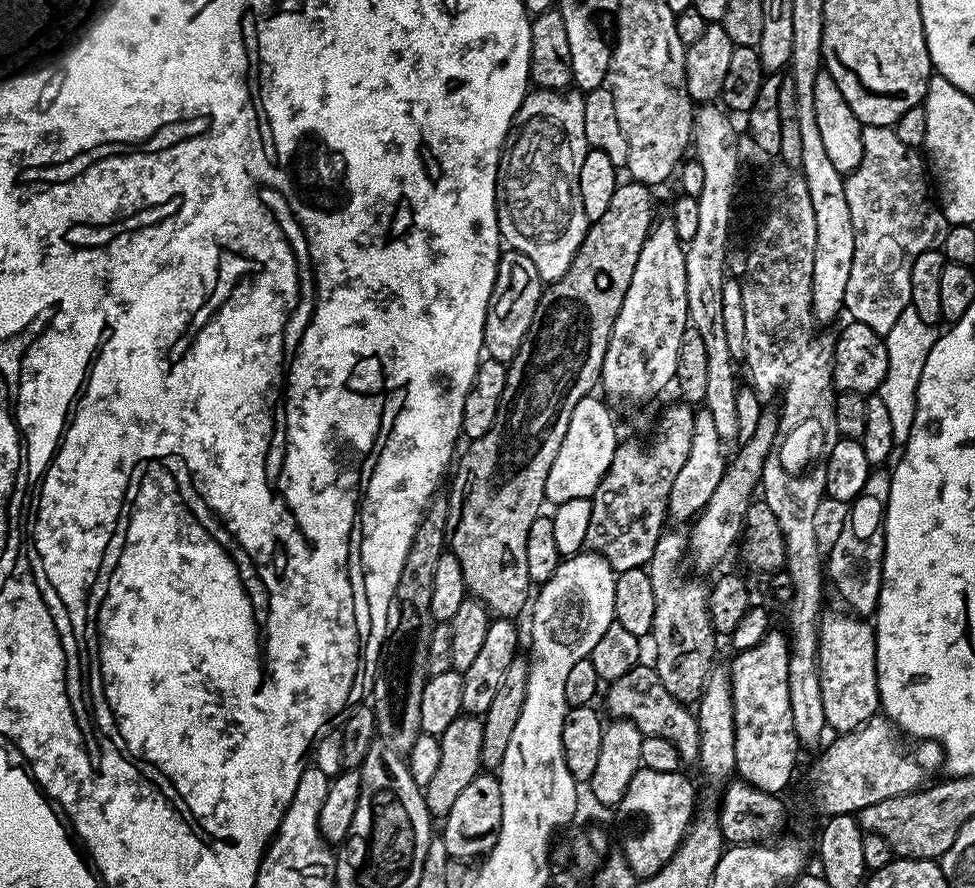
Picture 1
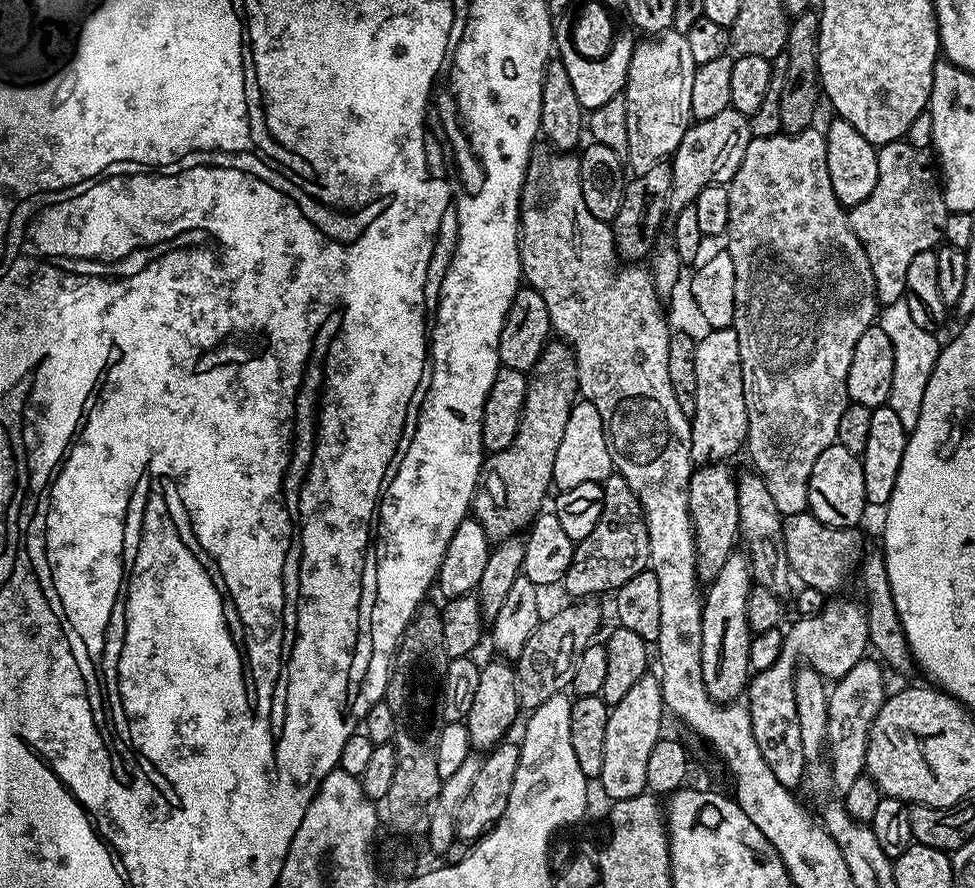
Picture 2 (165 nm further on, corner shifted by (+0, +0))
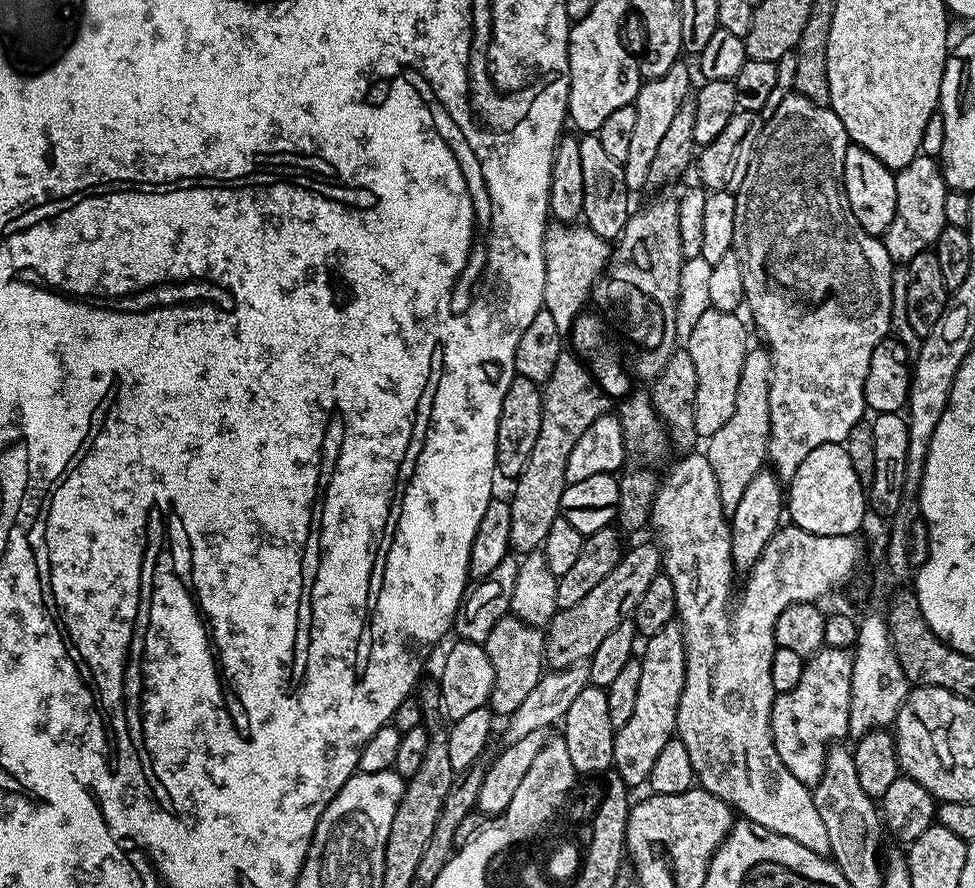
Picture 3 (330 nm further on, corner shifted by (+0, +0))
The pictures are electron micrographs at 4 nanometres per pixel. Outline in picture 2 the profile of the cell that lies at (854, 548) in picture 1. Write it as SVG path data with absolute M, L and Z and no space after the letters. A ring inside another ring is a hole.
M832 598L818 614L799 617L784 637L782 654L778 662L766 670L755 673L749 679L746 689L746 703L750 710L750 722L754 730L754 742L766 758L766 766L774 773L774 778L782 786L796 790L806 780L806 765L802 754L802 730L798 730L798 706L794 702L794 678L796 669L801 667L800 656L805 656L811 667L820 671L820 675L835 682L850 670L859 660L865 659L869 651L868 614L863 603L855 604L852 600Z

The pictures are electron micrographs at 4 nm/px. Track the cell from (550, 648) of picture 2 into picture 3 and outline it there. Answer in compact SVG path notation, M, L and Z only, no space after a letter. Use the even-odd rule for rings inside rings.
M636 544L629 552L627 549L618 566L614 566L614 570L606 574L606 578L582 598L582 602L574 602L574 606L557 611L556 617L547 625L544 641L544 659L549 669L569 668L571 664L587 661L592 652L598 650L602 638L625 620L624 608L633 610L638 606L650 582L662 572L661 549L652 544Z

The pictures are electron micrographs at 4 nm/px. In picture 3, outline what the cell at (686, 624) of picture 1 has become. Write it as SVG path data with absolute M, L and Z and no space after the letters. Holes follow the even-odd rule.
M749 347L742 362L742 378L738 378L738 395L734 398L734 414L712 436L707 437L706 455L710 470L718 482L718 498L725 513L732 513L738 506L750 478L765 467L770 438L770 382L772 381L772 355L767 347Z

